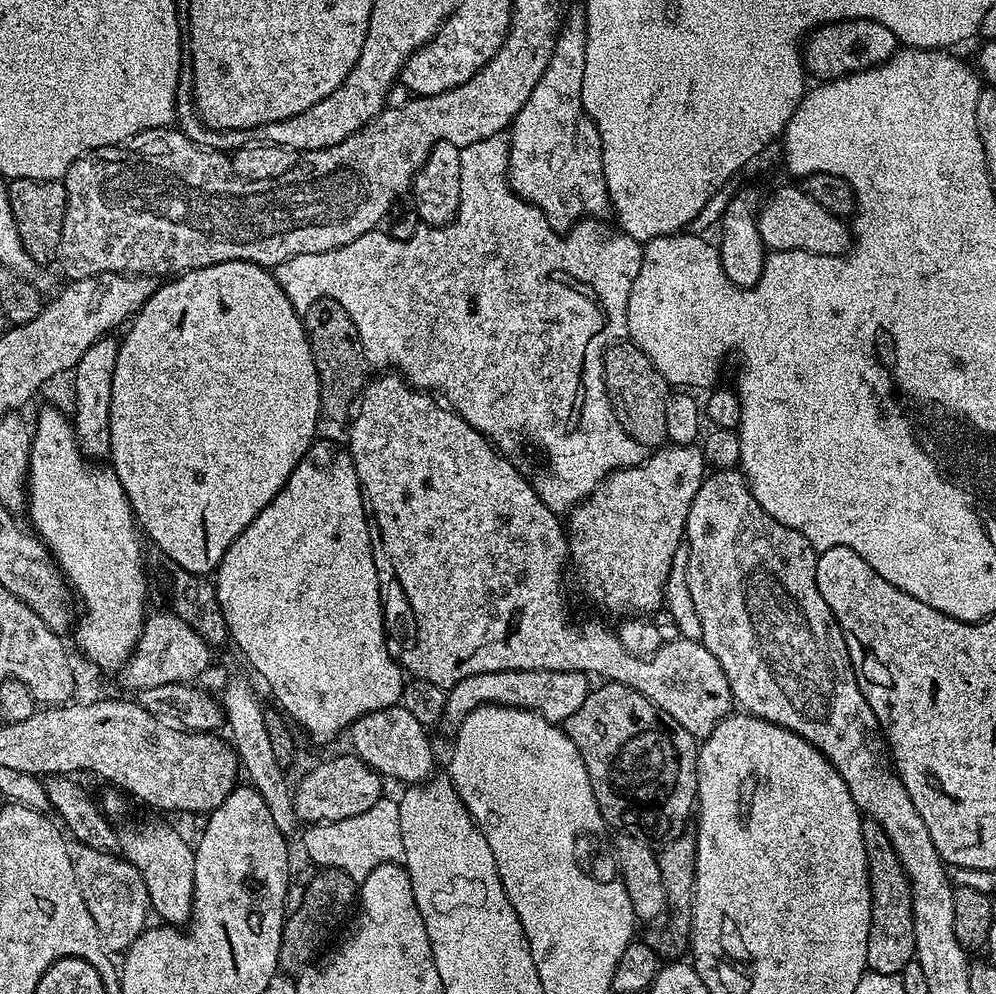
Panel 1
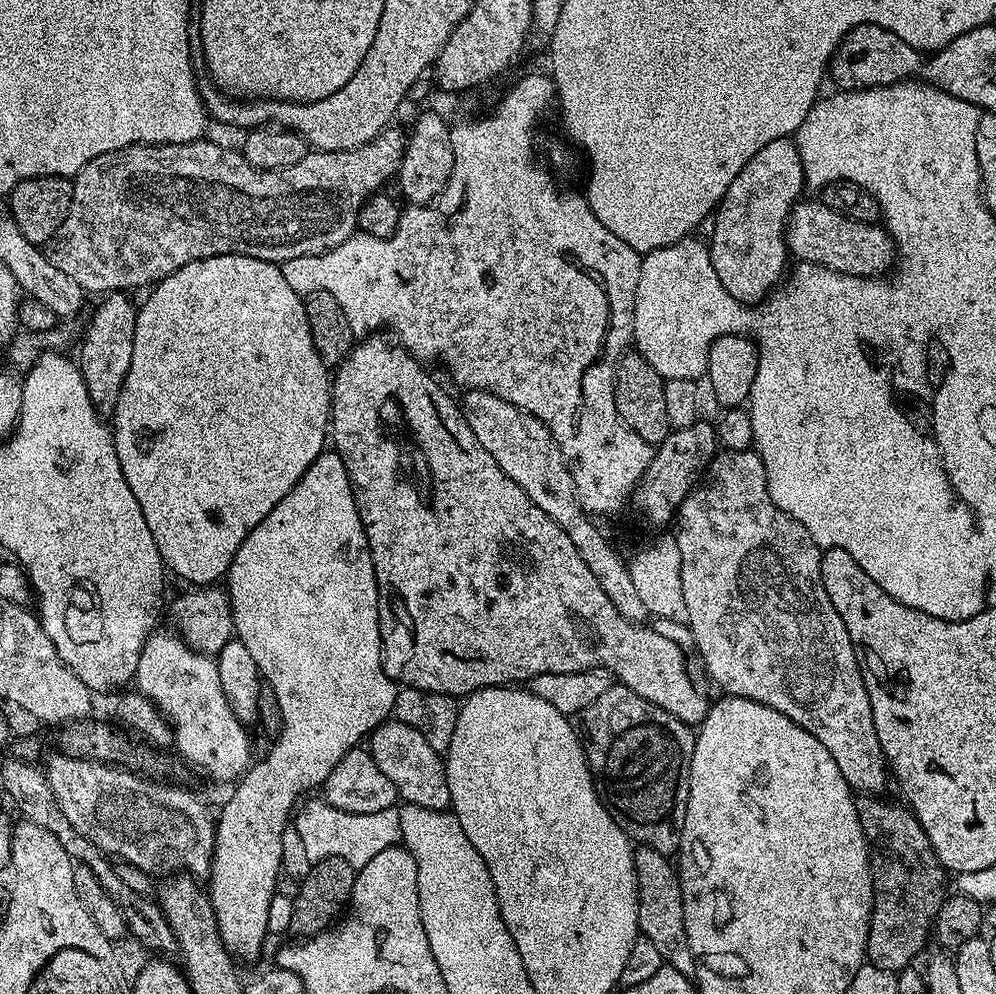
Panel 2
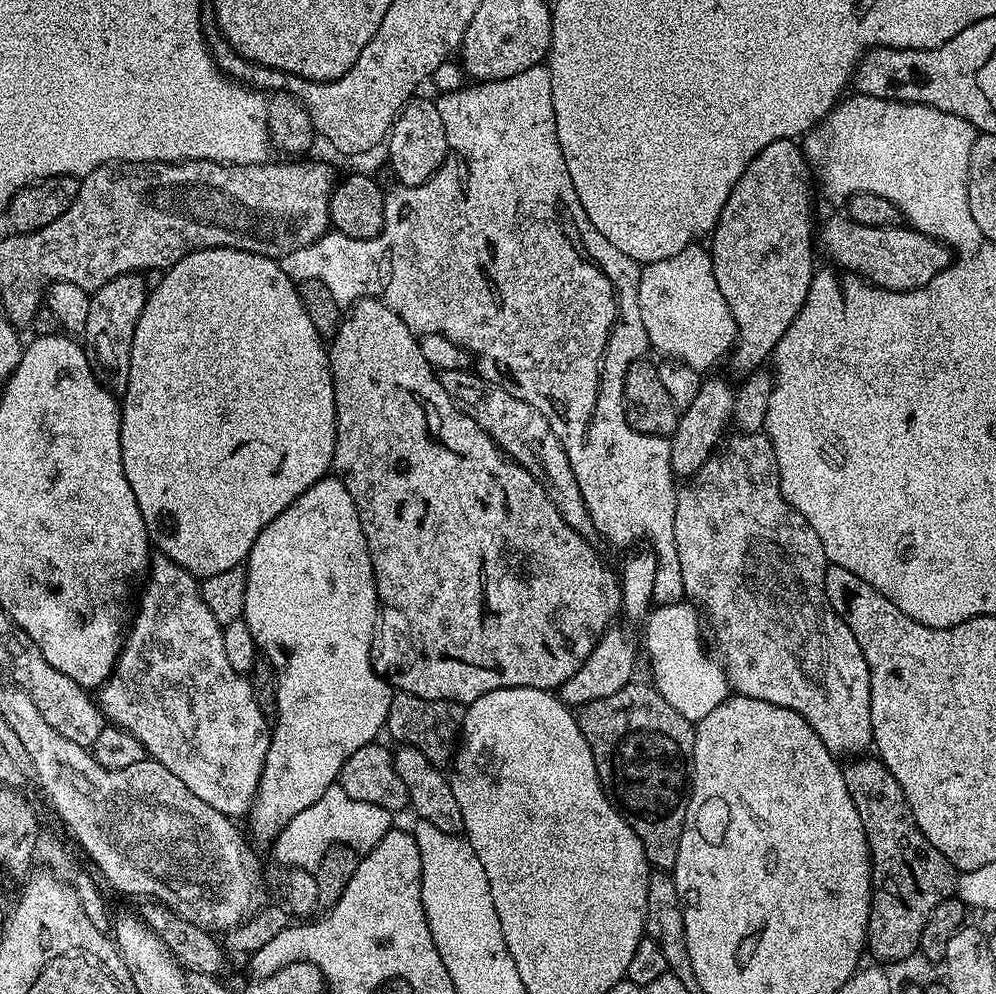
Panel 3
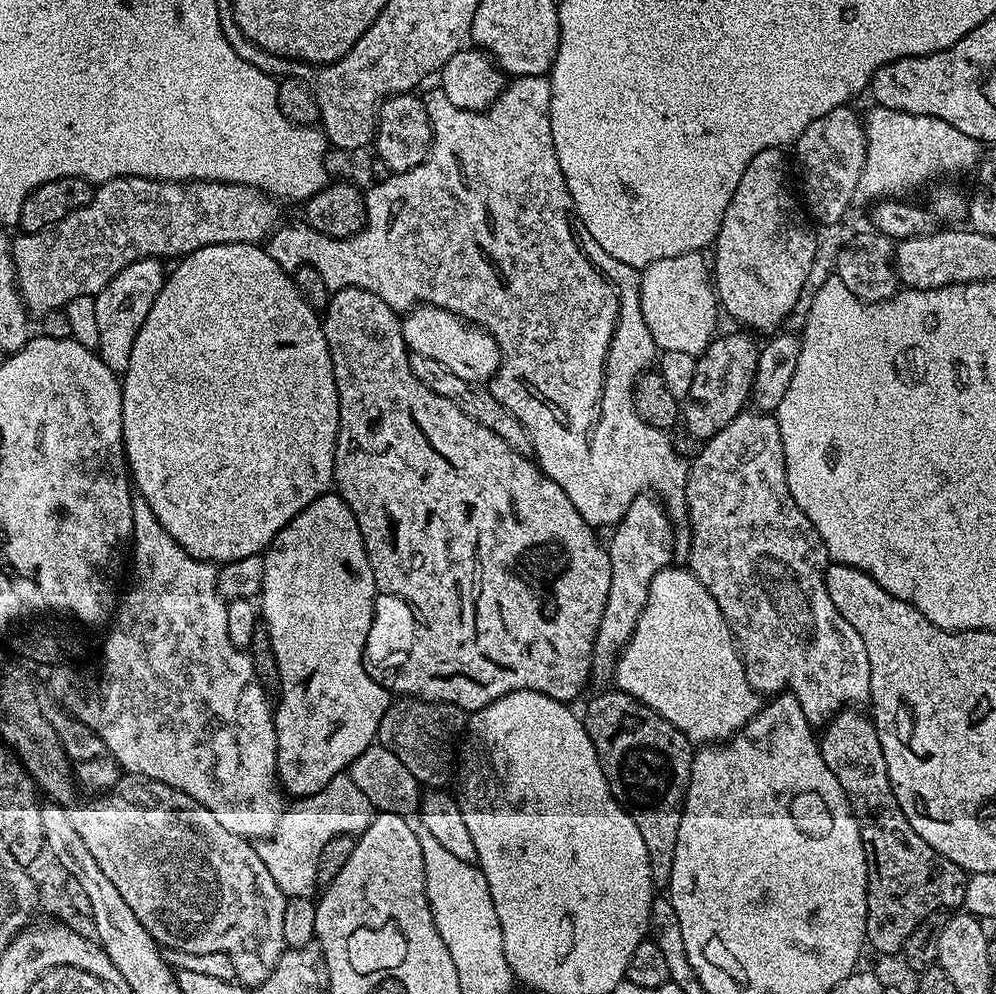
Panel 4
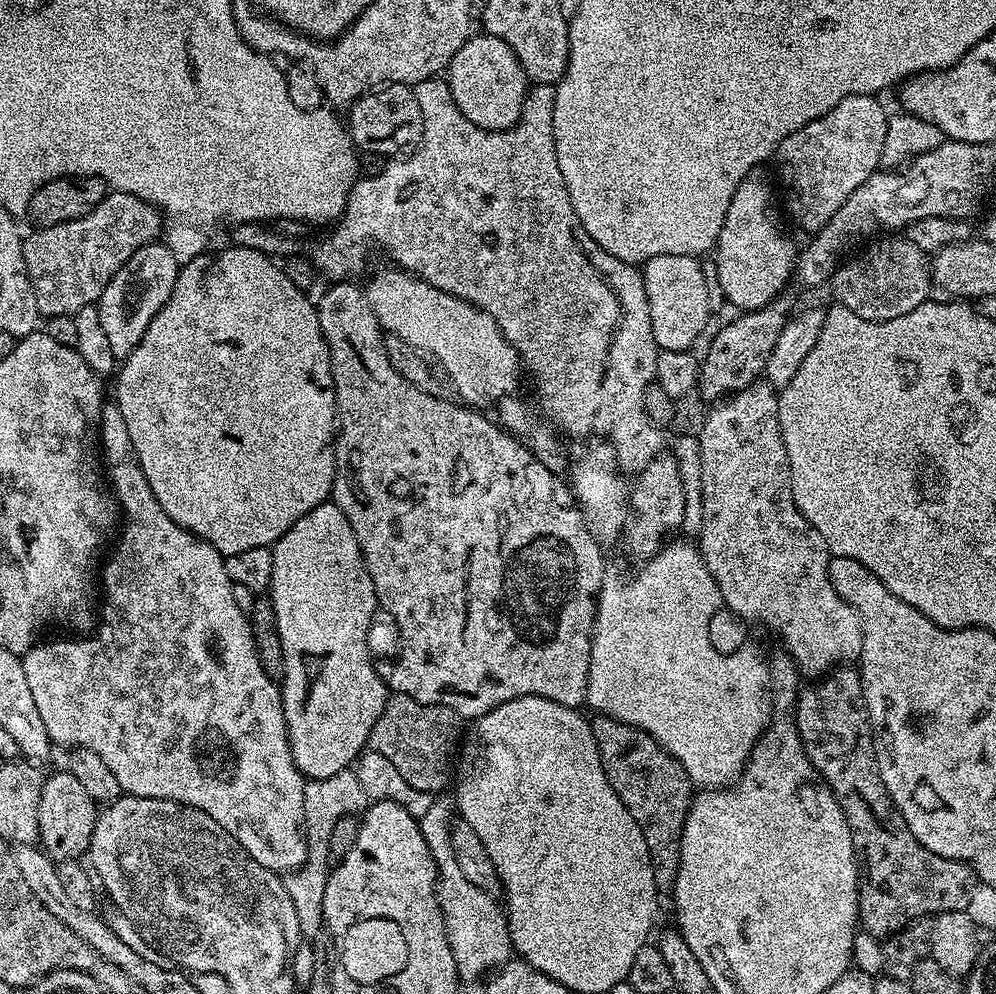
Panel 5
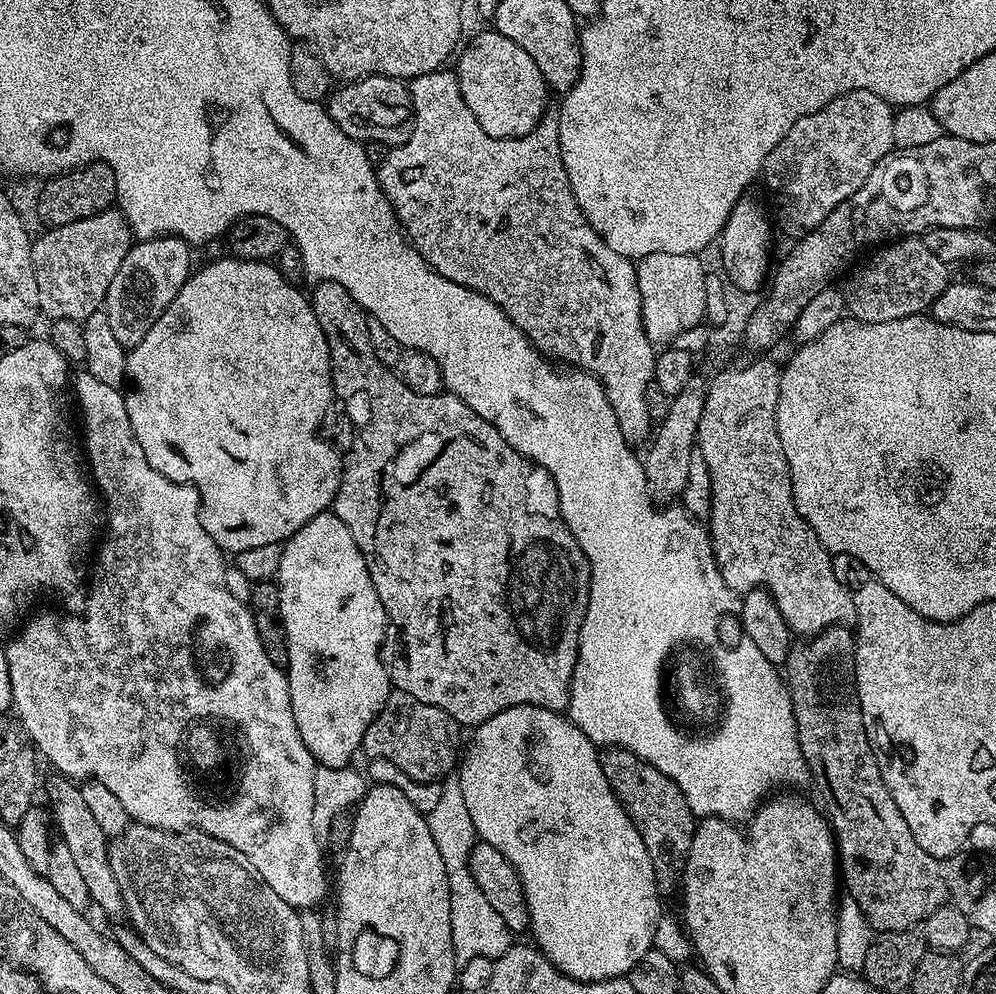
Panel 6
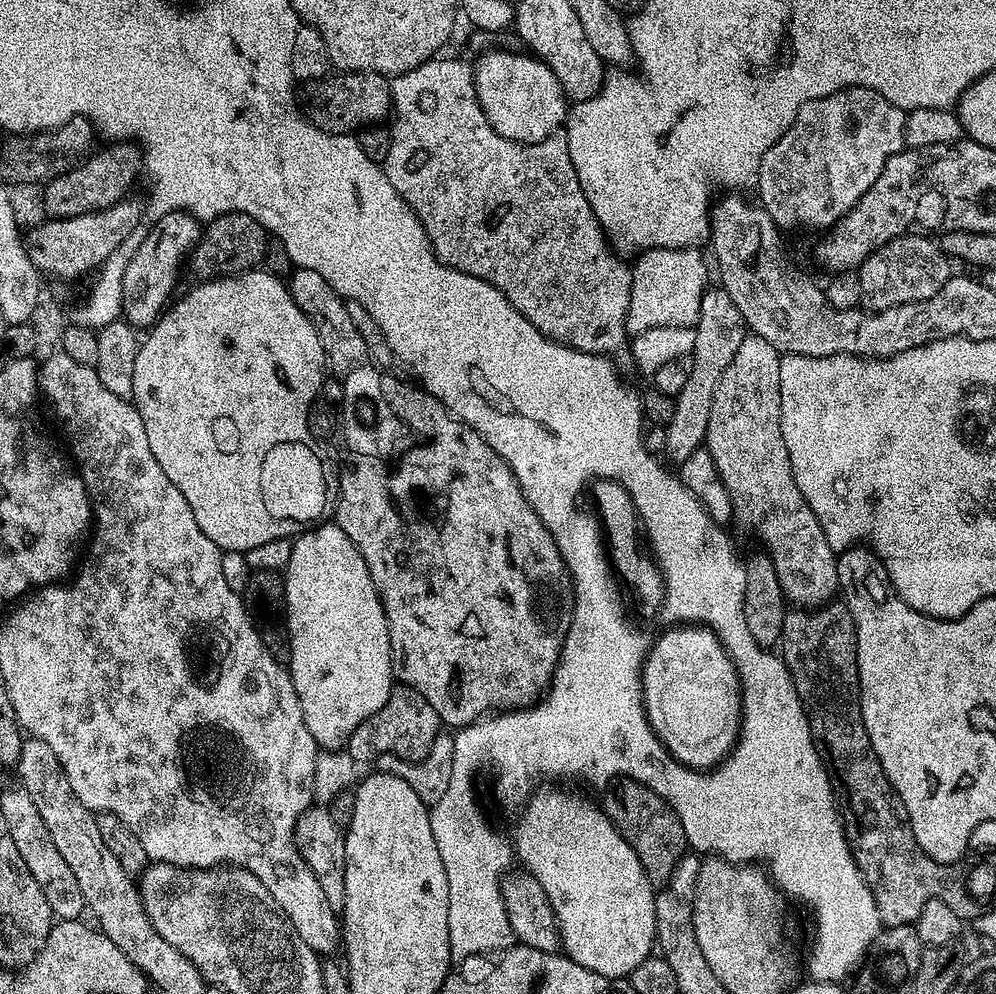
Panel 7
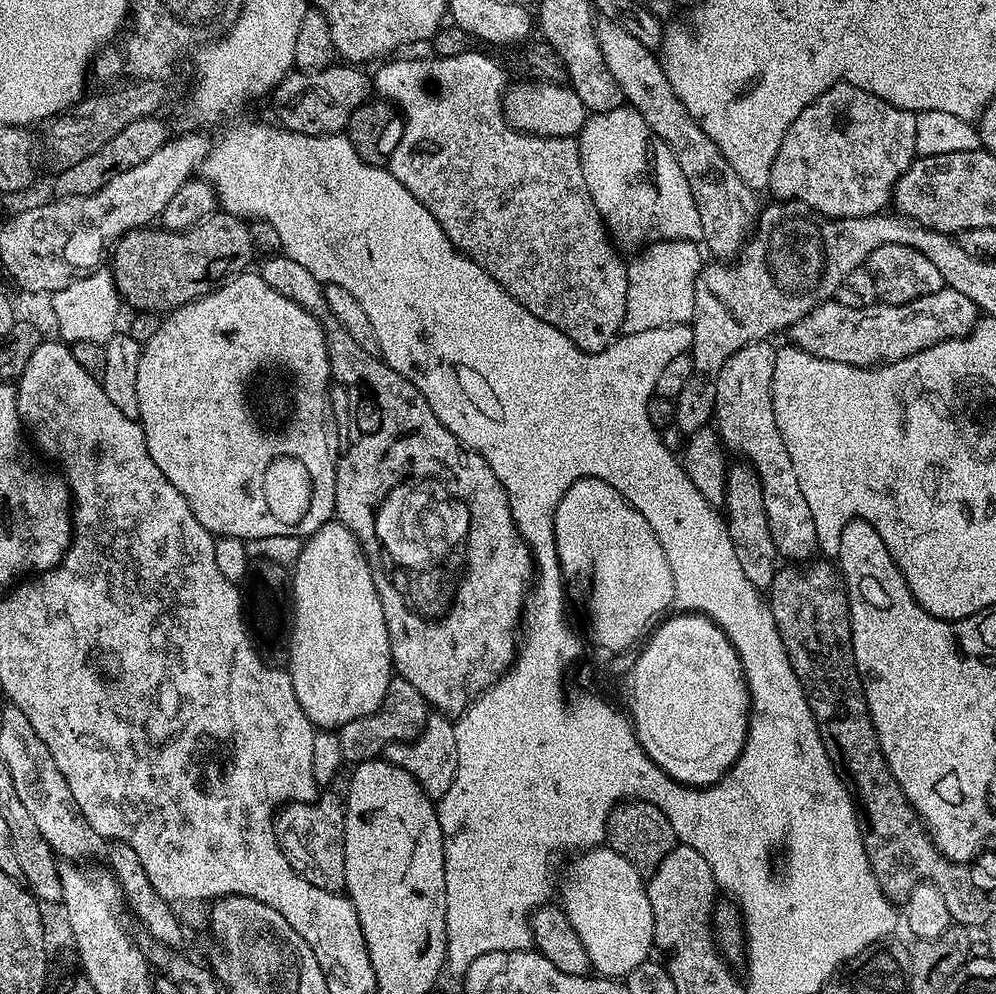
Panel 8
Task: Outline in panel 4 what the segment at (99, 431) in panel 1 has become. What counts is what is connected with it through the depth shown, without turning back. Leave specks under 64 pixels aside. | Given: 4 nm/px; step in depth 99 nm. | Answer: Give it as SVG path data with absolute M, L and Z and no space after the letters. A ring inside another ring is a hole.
M155 256L130 262L94 297L98 310L98 346L94 351L112 372L123 374L130 366L134 338L138 338L138 330L142 330L142 322L146 322L146 314L150 314L150 306L154 306L154 298L158 298L158 290L164 285L166 268L160 264Z

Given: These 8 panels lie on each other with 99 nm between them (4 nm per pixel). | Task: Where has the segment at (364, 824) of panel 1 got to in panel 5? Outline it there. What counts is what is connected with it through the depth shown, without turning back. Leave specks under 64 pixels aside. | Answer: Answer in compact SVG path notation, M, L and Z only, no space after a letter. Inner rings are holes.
M352 770L330 774L330 778L308 780L305 783L302 827L304 839L308 842L308 853L301 868L283 877L285 890L294 902L295 913L298 914L301 937L311 938L316 931L324 928L324 895L330 871L327 843L330 841L330 832L334 829L334 824L344 816L363 813L369 803L368 796L362 794L362 785Z

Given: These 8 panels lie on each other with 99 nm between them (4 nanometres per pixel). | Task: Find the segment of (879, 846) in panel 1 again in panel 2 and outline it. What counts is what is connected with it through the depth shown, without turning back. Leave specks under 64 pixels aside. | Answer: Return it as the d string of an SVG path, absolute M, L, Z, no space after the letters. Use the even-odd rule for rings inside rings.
M864 794L856 800L858 822L865 836L896 836L889 848L880 848L877 852L875 849L870 856L872 916L868 919L866 956L874 966L900 974L930 940L936 912L946 895L946 869L936 857L930 838L926 830L922 830L912 809L884 798L880 794ZM912 836L916 836L916 840Z

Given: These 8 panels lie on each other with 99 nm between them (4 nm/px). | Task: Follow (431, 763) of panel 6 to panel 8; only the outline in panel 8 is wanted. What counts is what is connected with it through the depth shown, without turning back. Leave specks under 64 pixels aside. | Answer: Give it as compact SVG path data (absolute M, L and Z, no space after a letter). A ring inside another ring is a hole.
M393 675L386 698L380 703L378 710L362 718L354 718L354 722L346 722L338 729L344 764L355 766L367 760L375 760L383 757L386 746L417 740L430 722L428 712L430 713L430 705L424 696L418 694L418 690L414 690L414 686L406 682L406 678Z

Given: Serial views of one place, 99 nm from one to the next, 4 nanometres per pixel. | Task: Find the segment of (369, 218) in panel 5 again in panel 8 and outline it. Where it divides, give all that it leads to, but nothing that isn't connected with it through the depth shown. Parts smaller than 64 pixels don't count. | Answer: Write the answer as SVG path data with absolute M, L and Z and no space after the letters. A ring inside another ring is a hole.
M473 50L464 54L459 54L458 57L440 57L429 58L430 60L396 60L400 58L392 58L387 62L381 63L377 70L376 76L374 72L374 88L376 88L383 99L391 102L393 105L396 104L400 107L400 112L404 115L404 129L400 132L400 141L396 144L396 149L393 150L392 156L387 157L387 167L394 174L394 178L398 178L398 182L402 182L402 186L406 186L406 190L410 190L410 194L414 194L414 198L418 198L418 202L422 202L422 206L426 206L426 210L430 210L430 214L434 214L434 218L438 218L438 226L442 226L442 230L448 236L450 243L459 251L463 252L464 255L471 258L474 262L478 262L478 266L482 266L482 270L486 270L486 274L490 274L492 277L506 289L510 295L519 302L522 306L526 306L526 310L530 310L530 314L534 314L534 318L538 318L542 322L546 322L550 326L554 326L557 330L564 333L573 344L582 352L600 352L603 348L608 347L609 344L613 343L621 335L620 327L624 321L624 315L626 314L626 286L628 285L628 264L626 260L623 260L619 256L621 253L618 251L617 245L610 239L610 233L604 226L604 220L598 214L598 210L594 206L594 202L590 198L590 190L586 190L586 178L582 178L582 158L580 157L580 146L579 143L573 137L544 137L544 136L533 136L528 135L525 132L516 131L509 124L507 117L504 114L504 97L506 89L509 87L510 81L508 82L508 76L504 73L504 68L495 60L492 56L487 56L486 53L480 52L480 50Z

